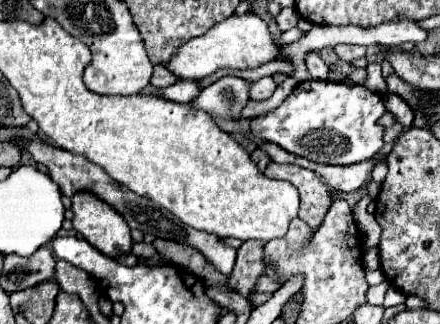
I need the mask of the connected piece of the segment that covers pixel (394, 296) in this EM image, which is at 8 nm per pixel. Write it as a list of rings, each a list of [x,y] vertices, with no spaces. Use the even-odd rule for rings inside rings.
[[[391,286],[384,298],[384,308],[390,308],[390,306],[396,306],[396,304],[404,304],[406,302],[406,296],[400,292],[396,287]]]

